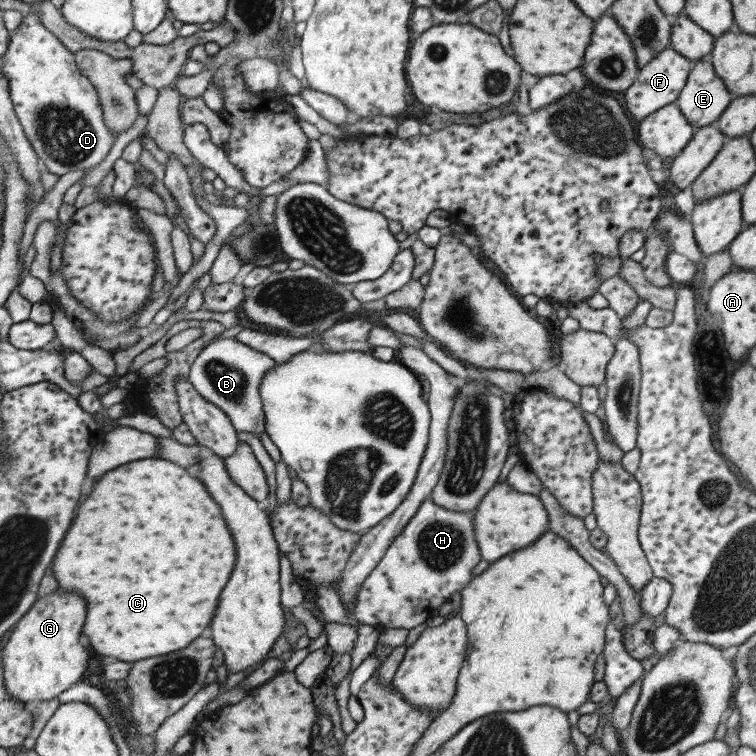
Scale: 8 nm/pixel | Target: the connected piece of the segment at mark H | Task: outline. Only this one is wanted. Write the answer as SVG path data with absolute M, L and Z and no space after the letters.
M430 498L421 502L415 514L395 537L379 563L360 584L352 614L356 622L388 628L413 628L438 613L439 607L450 601L451 594L473 578L472 569L481 560L474 538L472 512L445 510Z

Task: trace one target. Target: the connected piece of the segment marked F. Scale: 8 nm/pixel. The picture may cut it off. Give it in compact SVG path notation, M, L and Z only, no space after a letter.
M670 46L665 47L659 54L652 57L643 65L637 76L624 92L625 108L632 120L641 120L652 112L663 108L665 105L675 103L686 82L689 72L693 69L693 62L689 61Z

